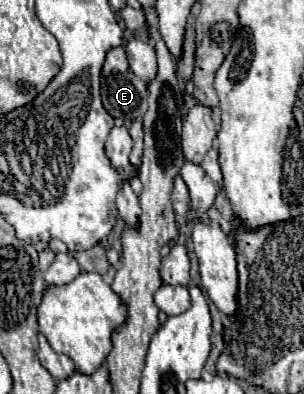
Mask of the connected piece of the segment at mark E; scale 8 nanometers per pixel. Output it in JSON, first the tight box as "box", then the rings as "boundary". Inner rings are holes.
{"box":[102,48,148,122],"boundary":[[[112,48],[102,66],[102,104],[112,118],[126,122],[138,120],[148,108],[146,82],[140,82],[128,66],[124,48]]]}

